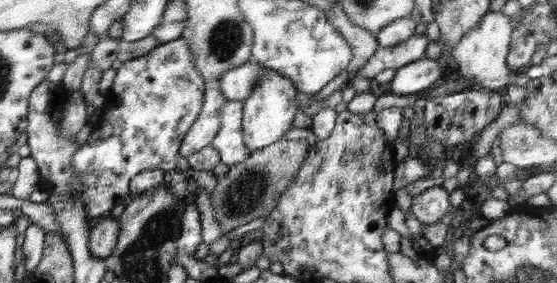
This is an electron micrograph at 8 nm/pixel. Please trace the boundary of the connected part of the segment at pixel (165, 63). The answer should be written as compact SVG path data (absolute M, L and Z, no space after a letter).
M181 36L157 45L145 56L123 62L121 67L116 69L116 76L109 89L103 113L93 125L90 137L73 155L76 184L74 184L74 192L70 192L70 196L66 199L83 201L88 219L96 221L104 218L117 204L123 203L125 196L130 193L131 179L144 170L163 169L167 172L179 169L184 172L187 180L189 174L193 173L199 190L204 190L209 196L213 192L218 177L213 175L212 171L191 168L188 165L188 158L181 156L179 152L183 137L200 113L205 88L203 75L195 67L189 50L188 42Z

